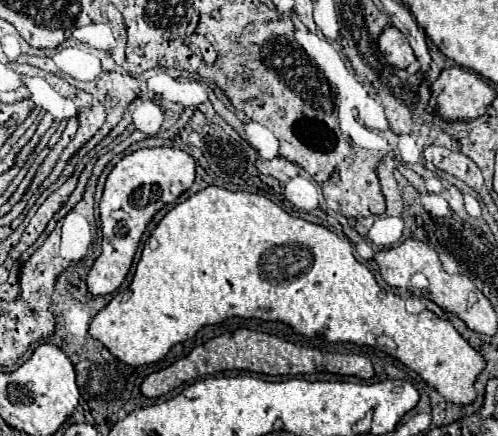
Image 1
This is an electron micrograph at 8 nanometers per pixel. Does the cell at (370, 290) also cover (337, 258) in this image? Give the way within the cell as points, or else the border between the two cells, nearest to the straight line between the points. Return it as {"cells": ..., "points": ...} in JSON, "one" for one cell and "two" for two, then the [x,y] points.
{"cells":"one","points":[[359,277]]}

